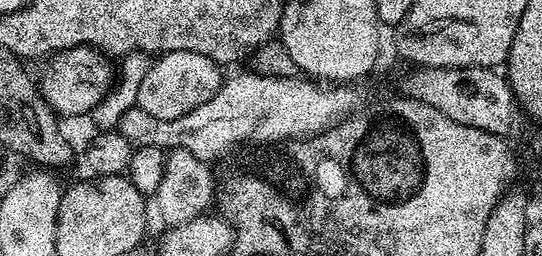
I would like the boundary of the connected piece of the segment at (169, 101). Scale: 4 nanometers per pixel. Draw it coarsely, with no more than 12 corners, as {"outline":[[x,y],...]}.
{"outline":[[167,52],[152,61],[136,107],[179,118],[221,89],[218,64]]}

